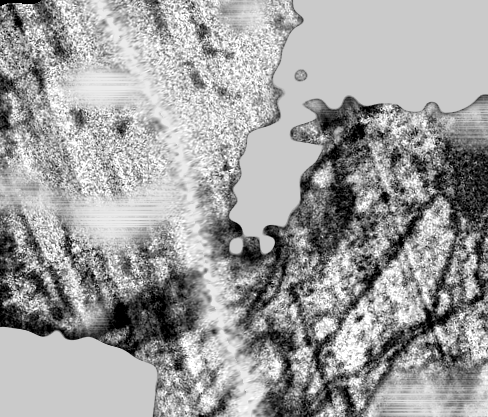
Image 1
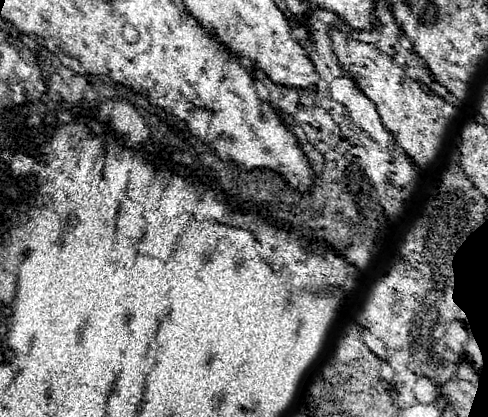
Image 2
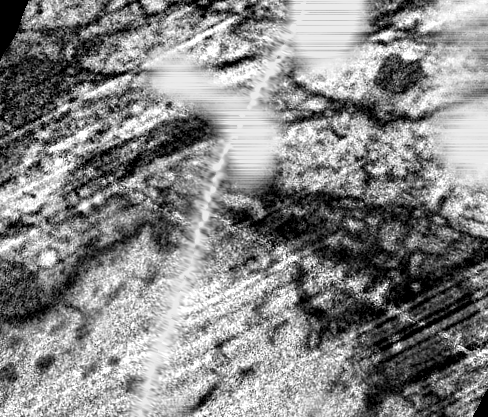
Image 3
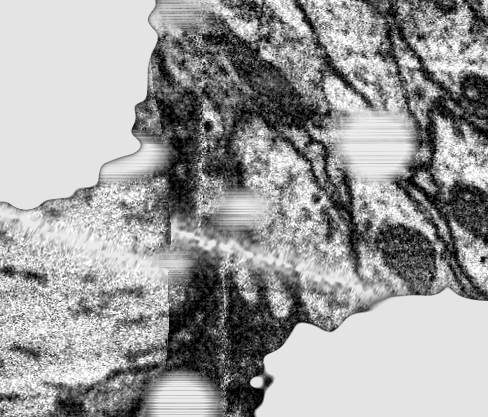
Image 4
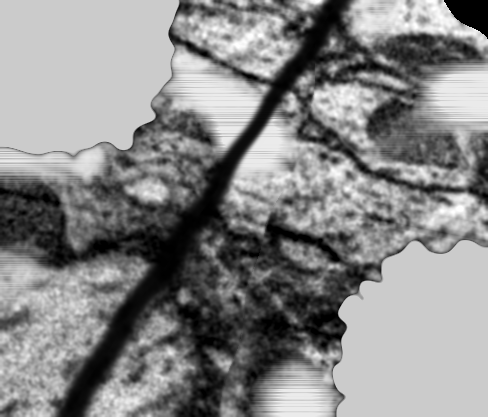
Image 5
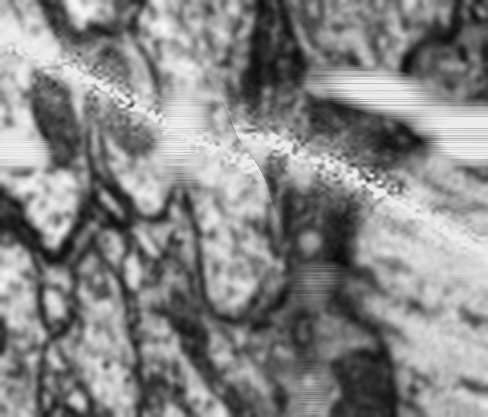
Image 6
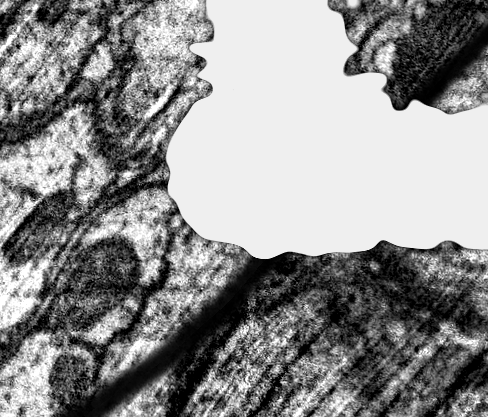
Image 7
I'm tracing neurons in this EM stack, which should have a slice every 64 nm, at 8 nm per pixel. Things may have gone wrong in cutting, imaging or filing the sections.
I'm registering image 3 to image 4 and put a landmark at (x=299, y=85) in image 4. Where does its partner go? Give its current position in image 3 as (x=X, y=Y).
(x=186, y=111)

